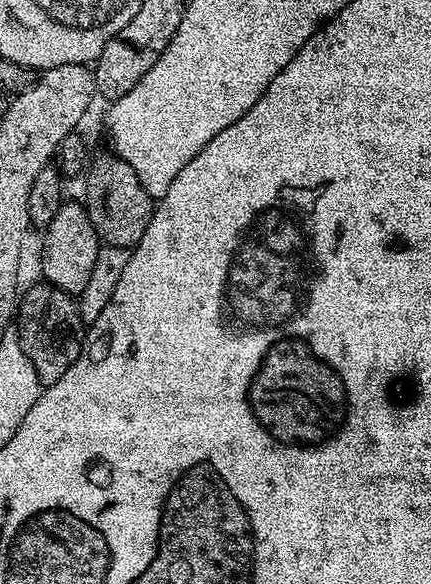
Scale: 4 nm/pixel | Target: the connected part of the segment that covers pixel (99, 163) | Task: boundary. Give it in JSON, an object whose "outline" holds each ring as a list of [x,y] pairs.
{"outline":[[[107,153],[89,160],[84,171],[86,177],[86,199],[84,206],[99,240],[107,247],[125,247],[132,249],[144,237],[144,229],[154,216],[155,200],[144,189],[136,169],[128,165],[119,155]]]}

